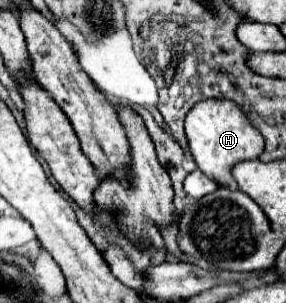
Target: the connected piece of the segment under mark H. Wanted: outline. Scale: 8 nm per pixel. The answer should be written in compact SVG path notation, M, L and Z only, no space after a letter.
M219 100L199 102L187 114L185 134L199 170L207 178L229 190L237 190L237 182L231 174L233 166L243 160L257 160L265 148L263 136L251 126L251 122L247 122L243 110L239 110L239 106L233 106L233 102L219 102Z

